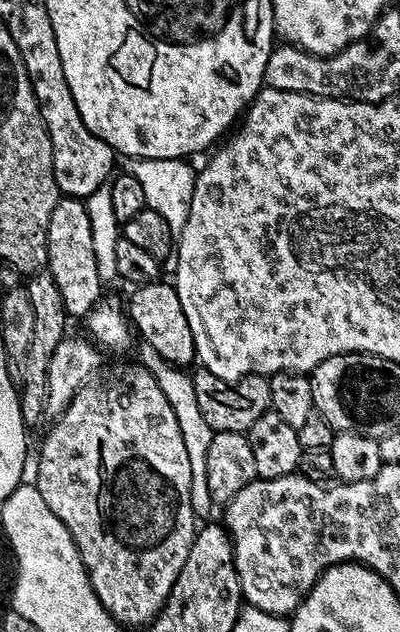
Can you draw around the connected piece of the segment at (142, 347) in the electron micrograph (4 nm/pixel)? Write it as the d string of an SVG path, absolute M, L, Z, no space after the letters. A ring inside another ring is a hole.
M141 341L136 346L136 351L138 362L157 380L158 387L164 392L169 405L173 408L173 413L177 418L182 439L185 442L185 449L189 456L190 505L193 507L194 515L198 520L206 520L207 518L205 517L210 515L211 509L213 510L213 502L211 500L211 492L208 491L208 477L205 475L205 457L208 454L214 430L209 427L209 423L201 415L201 409L196 399L194 378L184 368L169 364L163 356L158 355L157 351L149 343Z

